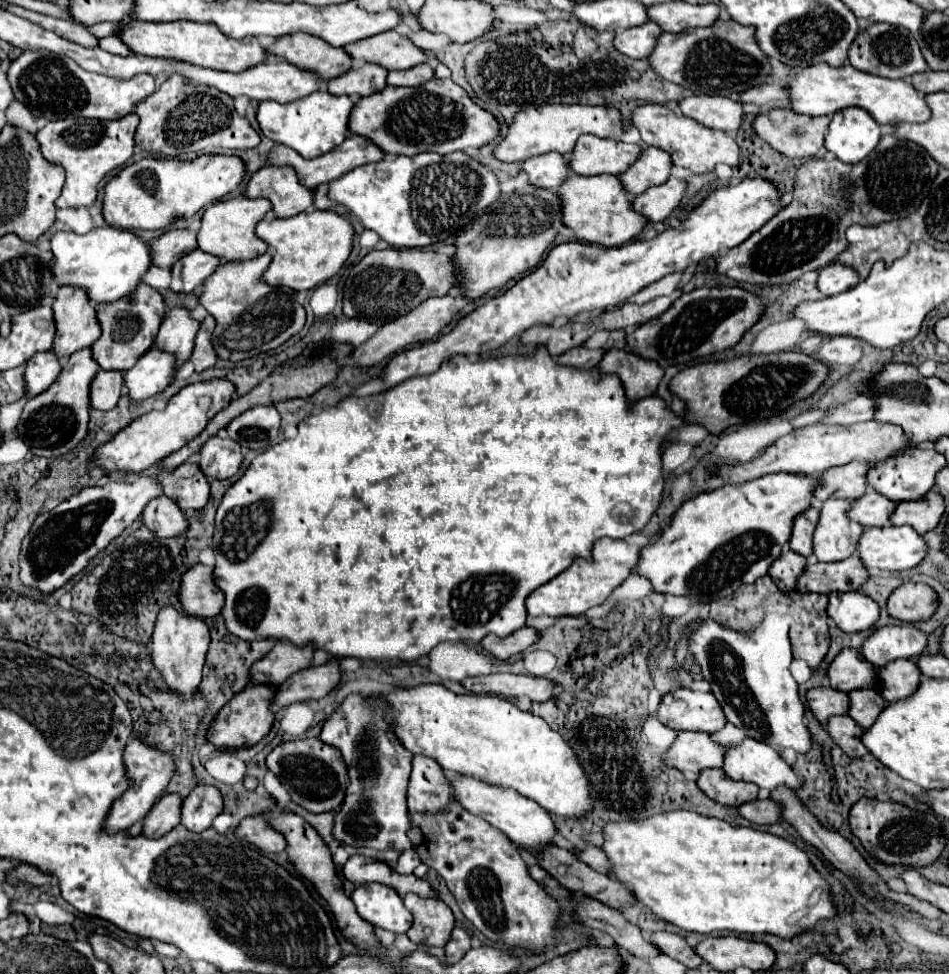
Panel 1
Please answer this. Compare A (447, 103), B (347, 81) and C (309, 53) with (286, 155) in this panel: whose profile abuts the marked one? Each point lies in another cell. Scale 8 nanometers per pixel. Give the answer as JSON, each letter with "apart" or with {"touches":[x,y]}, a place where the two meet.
{"A":{"touches":[369,139]},"B":"apart","C":"apart"}

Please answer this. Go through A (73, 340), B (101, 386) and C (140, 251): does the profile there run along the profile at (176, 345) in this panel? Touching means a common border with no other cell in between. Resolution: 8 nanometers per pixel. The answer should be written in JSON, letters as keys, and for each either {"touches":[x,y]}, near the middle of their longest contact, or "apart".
{"A":"apart","B":"apart","C":"apart"}

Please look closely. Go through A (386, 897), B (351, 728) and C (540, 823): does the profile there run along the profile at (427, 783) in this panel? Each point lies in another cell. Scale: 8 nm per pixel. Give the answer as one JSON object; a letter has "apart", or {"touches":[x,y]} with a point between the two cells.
{"A":"apart","B":{"touches":[407,786]},"C":{"touches":[449,790]}}

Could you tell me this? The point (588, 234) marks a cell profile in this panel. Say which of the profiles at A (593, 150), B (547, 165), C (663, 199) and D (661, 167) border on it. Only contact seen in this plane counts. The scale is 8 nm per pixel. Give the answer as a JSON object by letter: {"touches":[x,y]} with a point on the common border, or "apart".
{"A":{"touches":[595,174]},"B":{"touches":[564,181]},"C":{"touches":[638,212]},"D":{"touches":[624,187]}}

